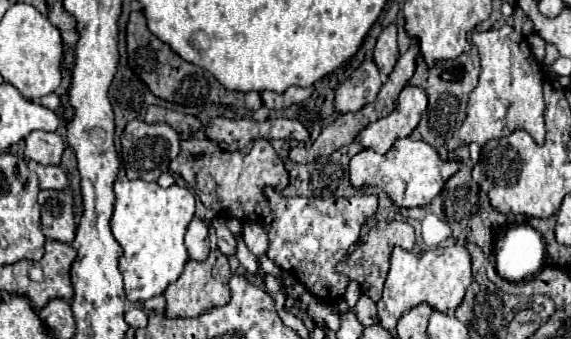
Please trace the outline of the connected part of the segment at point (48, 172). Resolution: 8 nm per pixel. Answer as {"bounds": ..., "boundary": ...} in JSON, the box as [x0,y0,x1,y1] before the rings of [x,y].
{"bounds":[28,160,70,190],"boundary":[[[30,160],[28,168],[38,174],[42,190],[64,190],[70,184],[68,174],[60,166],[42,166],[42,164]]]}

